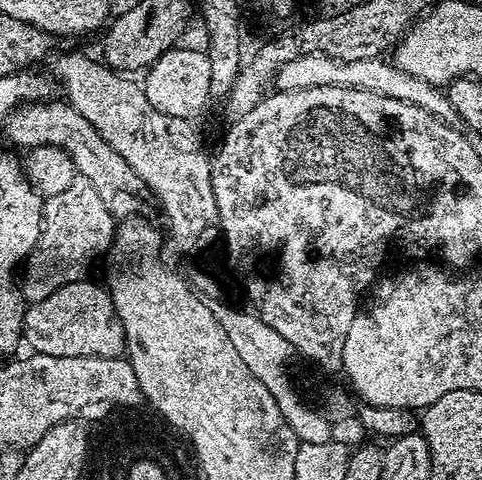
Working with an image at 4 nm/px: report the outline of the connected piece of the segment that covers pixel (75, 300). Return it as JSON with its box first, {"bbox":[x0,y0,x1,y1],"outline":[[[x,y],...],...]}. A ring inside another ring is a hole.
{"bbox":[22,279,125,359],"outline":[[[89,279],[79,282],[71,282],[61,286],[51,293],[50,297],[45,297],[43,301],[30,304],[24,315],[24,329],[22,336],[24,342],[28,343],[29,349],[38,355],[51,357],[81,357],[81,356],[99,356],[103,359],[120,358],[125,351],[125,334],[122,329],[111,327],[113,321],[101,327],[101,309],[103,309],[103,297],[107,291],[104,286],[95,285]]]}

